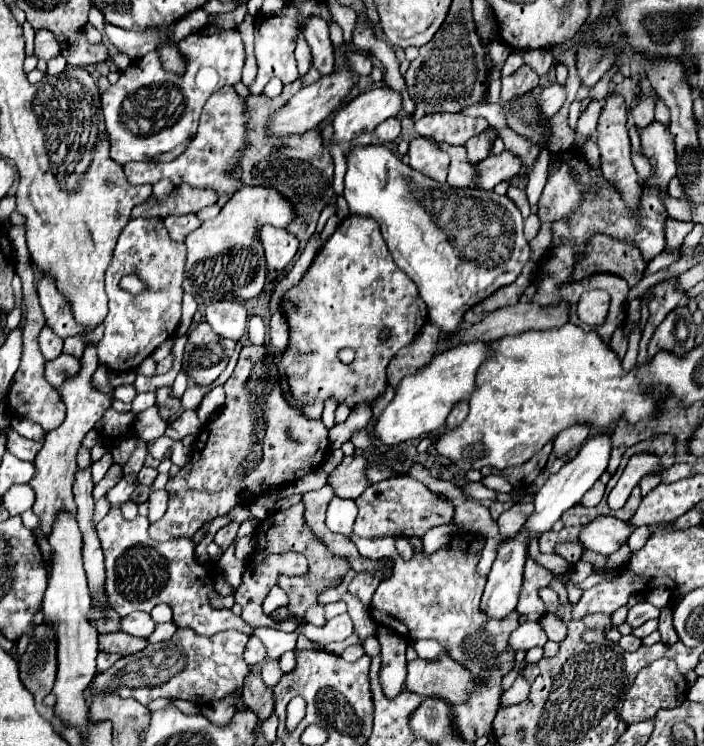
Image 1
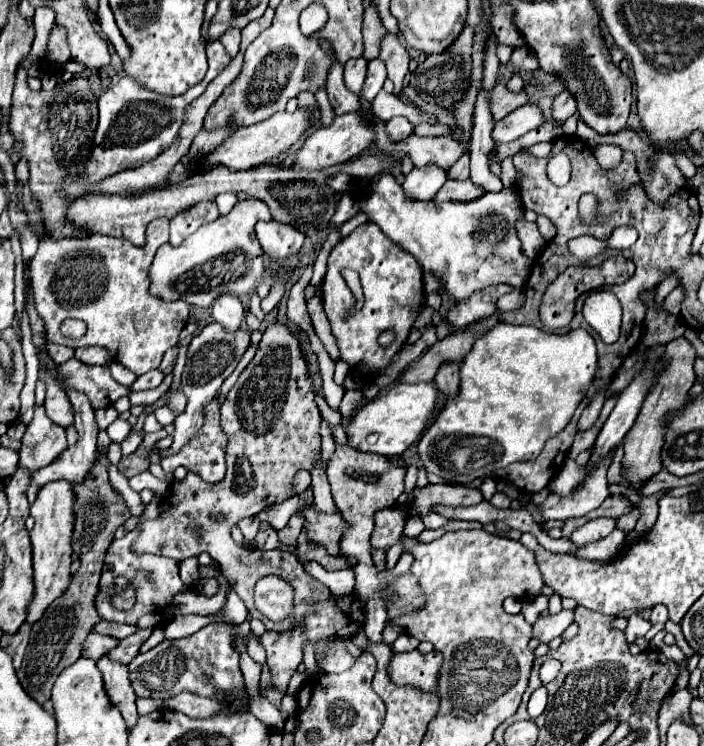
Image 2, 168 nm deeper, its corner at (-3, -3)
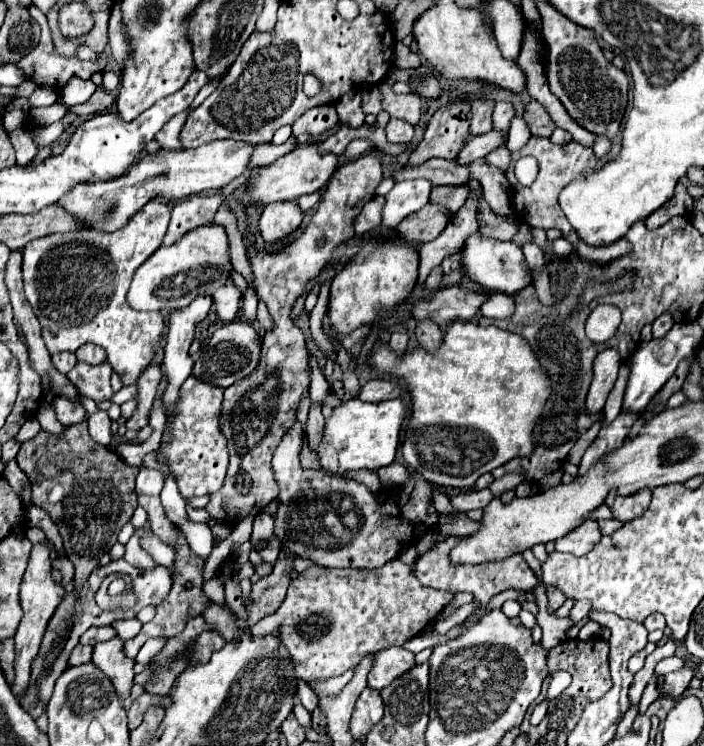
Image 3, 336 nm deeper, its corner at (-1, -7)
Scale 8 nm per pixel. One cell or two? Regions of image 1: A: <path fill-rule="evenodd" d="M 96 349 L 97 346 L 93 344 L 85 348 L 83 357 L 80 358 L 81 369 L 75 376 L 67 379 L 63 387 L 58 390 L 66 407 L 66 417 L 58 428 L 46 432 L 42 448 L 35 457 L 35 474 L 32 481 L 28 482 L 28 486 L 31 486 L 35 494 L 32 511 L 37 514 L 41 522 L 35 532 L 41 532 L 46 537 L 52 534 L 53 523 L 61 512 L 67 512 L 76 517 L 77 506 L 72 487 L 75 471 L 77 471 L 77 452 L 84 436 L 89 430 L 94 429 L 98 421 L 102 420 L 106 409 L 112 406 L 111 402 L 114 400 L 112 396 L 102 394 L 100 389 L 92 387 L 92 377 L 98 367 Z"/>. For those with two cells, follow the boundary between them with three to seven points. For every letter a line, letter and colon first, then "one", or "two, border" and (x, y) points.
A: one

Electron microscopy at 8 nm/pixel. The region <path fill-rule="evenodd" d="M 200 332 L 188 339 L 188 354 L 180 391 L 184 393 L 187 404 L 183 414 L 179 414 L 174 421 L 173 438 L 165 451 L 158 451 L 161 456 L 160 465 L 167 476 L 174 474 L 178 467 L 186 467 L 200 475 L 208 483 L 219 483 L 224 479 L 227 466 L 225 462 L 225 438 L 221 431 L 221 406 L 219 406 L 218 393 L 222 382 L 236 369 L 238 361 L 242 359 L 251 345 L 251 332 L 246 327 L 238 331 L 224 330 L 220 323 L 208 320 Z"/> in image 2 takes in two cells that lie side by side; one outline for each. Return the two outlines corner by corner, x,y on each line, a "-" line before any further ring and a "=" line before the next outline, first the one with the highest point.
208,320
207,323
200,332
195,332
195,335
188,339
186,343
188,354
186,355
186,365
184,365
179,389
184,393
187,404
183,414
179,414
173,423
176,429
168,448
165,451
158,451
161,459
179,453
181,447
186,446
186,442
189,442
200,431
200,428
204,425
207,406
214,399
214,396
217,396
222,387
222,382
236,369
238,361
242,359
242,355
251,345
251,332
246,327
231,332
224,330
220,323
212,320
=
218,395
214,396
211,403
205,410
204,425
200,428
200,431
186,442
186,446
181,447
179,453
175,453
172,457
166,457
160,460
160,465
165,471
167,476
174,474
174,470
178,467
186,467
188,472
192,471
197,475
200,475
204,481
208,483
219,483
221,479
224,479
227,466
225,462
225,444
227,444
227,438
225,438
224,432
221,431
221,406
219,406

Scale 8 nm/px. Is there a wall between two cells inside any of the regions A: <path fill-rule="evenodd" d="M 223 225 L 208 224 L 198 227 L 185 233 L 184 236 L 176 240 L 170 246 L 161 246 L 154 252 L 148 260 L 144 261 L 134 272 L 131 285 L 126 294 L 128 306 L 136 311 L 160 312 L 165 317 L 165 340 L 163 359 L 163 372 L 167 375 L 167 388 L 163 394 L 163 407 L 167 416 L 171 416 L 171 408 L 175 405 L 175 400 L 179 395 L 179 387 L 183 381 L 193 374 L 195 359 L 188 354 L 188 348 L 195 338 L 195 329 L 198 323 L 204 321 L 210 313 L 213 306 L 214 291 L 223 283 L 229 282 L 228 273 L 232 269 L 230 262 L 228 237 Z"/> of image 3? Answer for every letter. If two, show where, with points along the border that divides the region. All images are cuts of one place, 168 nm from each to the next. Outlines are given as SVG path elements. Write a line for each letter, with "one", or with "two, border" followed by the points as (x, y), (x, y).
A: two, border (210, 295), (198, 294), (189, 303), (176, 310), (172, 310), (166, 317)

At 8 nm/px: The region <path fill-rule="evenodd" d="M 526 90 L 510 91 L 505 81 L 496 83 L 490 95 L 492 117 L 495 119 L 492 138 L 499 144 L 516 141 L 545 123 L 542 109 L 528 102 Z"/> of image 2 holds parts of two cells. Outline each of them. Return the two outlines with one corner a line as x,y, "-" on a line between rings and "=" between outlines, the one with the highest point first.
501,80
496,83
490,95
492,117
495,121
501,121
518,107
527,104
528,99
528,93
524,88
518,92
510,91
506,87
505,81
=
528,102
512,111
510,115
501,119
501,121
495,121
492,138
499,144
516,141
519,137
544,123
545,116
542,109
538,105

